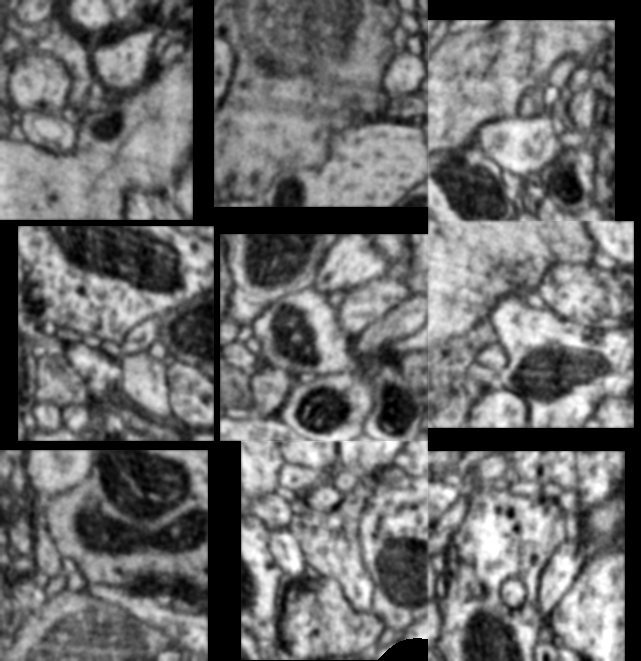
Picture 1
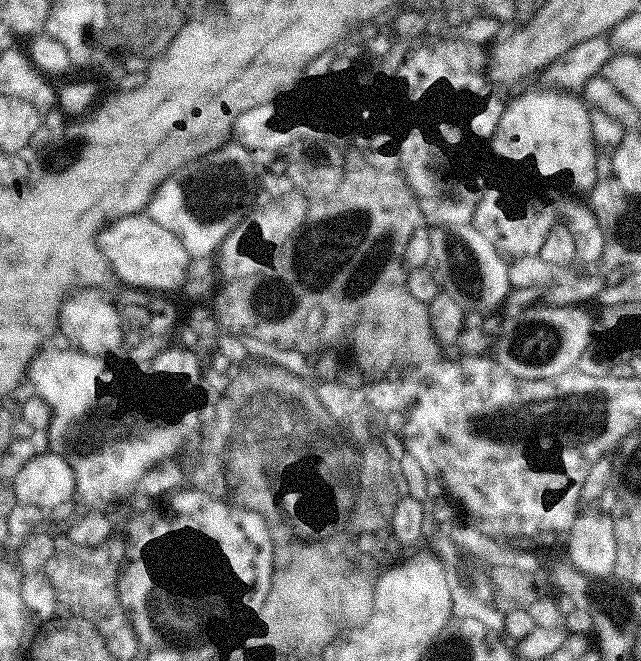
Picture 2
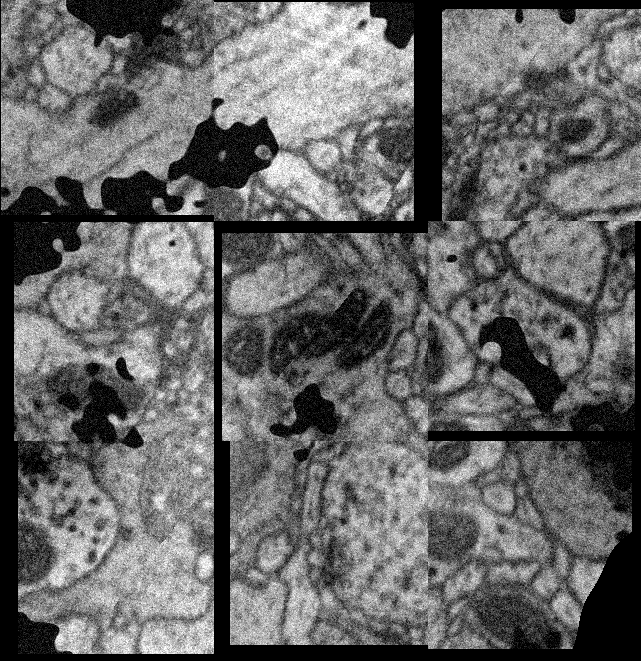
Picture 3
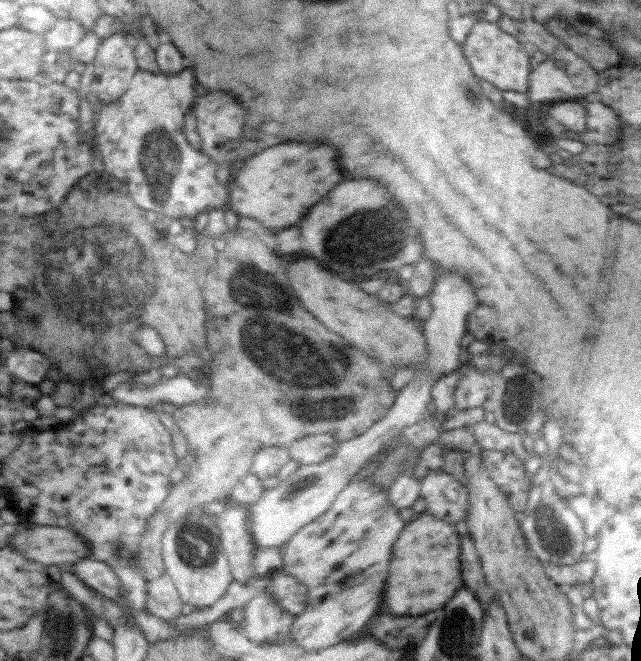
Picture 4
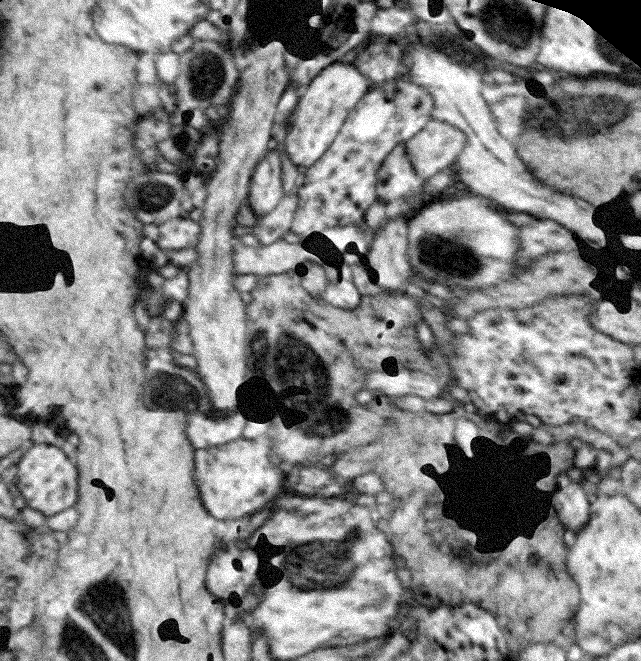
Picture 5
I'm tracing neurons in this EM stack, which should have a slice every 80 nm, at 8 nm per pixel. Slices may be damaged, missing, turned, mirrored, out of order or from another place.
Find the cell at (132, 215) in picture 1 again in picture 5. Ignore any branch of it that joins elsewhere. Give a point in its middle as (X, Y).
(235, 481)

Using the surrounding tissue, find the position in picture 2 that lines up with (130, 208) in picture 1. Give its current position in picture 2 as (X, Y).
(91, 229)

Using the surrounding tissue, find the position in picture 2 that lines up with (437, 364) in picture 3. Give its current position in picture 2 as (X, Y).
(472, 271)

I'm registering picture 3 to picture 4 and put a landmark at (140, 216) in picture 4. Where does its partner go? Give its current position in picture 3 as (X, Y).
(149, 426)

